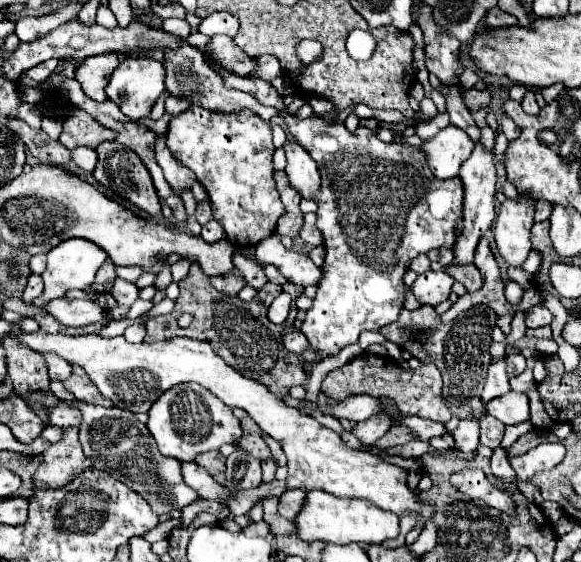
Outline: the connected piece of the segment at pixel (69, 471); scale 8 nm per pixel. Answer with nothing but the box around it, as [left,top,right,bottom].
[34,428,92,488]

